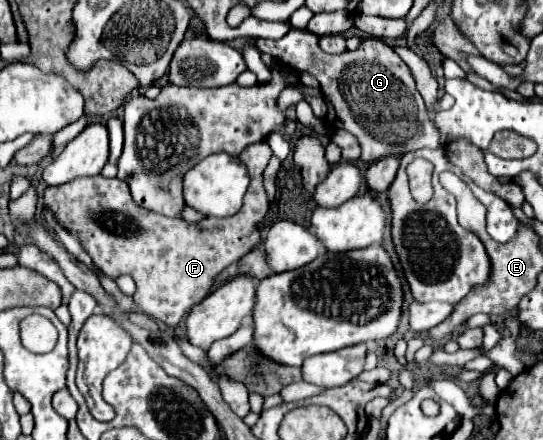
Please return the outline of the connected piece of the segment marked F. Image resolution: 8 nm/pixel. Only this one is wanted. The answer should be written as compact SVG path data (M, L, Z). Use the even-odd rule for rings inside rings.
M266 141L248 145L242 155L240 161L248 167L250 173L250 187L248 187L248 195L244 197L244 207L232 215L232 217L224 217L224 219L216 219L216 217L206 217L202 223L188 223L182 219L168 219L164 215L156 215L140 205L134 203L132 195L130 195L130 187L128 183L120 181L120 179L106 179L102 175L94 175L94 177L84 177L84 179L74 179L72 183L64 183L58 187L48 187L44 191L44 211L48 211L52 215L52 219L62 225L66 231L76 233L84 251L94 259L96 267L110 279L116 279L124 273L132 275L132 279L136 281L136 293L134 293L134 301L140 307L140 311L148 313L150 317L166 323L168 327L176 329L182 319L190 313L190 309L194 305L198 305L214 287L216 277L234 261L240 261L246 253L250 253L256 245L260 245L260 231L258 231L258 221L264 219L266 211L268 211L268 199L264 195L264 187L260 183L262 171L268 165L272 157L272 149Z

